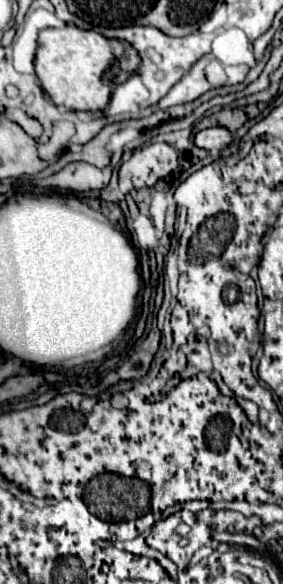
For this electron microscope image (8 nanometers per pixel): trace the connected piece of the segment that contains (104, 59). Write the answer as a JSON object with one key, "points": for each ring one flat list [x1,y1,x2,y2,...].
{"points":[[65,24,63,28,45,28,39,32,35,74,49,98,67,110,105,110,113,88,125,82,137,68,139,56,127,42,107,40,97,32,81,30,75,24]]}

